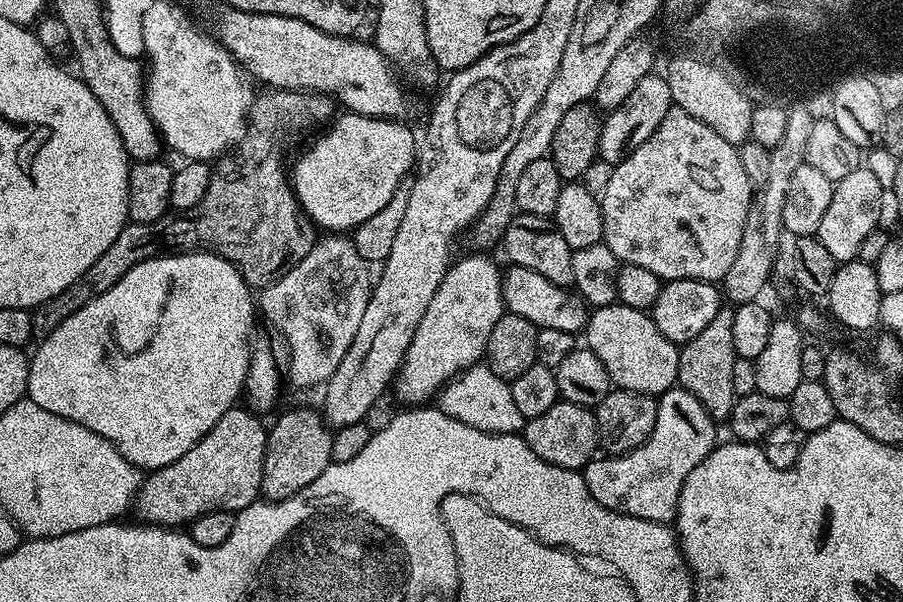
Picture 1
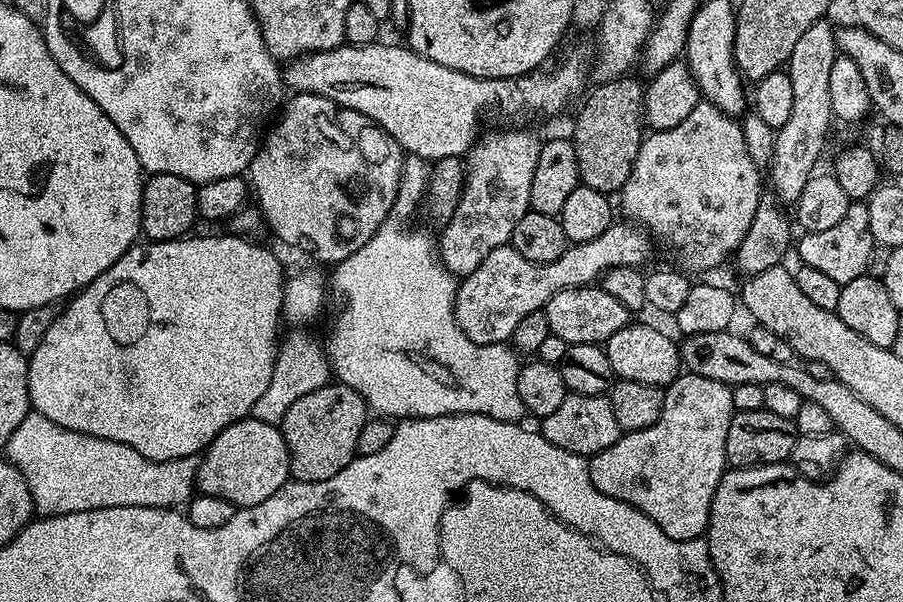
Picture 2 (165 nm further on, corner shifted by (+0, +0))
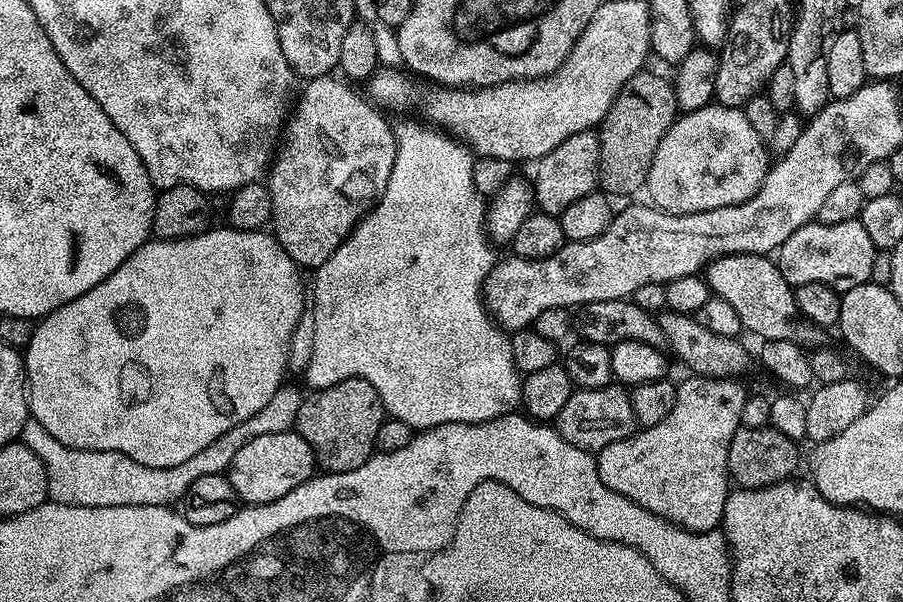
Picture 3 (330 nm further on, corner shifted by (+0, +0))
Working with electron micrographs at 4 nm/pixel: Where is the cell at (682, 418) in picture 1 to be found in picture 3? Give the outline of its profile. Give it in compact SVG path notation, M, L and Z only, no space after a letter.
M693 374L687 378L689 380L679 381L674 410L670 410L662 422L649 428L640 428L618 442L610 442L610 446L595 453L596 465L598 478L602 478L602 482L614 490L614 494L622 494L622 498L638 502L638 506L674 522L679 528L691 532L710 532L719 529L724 519L724 507L730 491L730 442L742 427L742 406L750 392L736 378L720 379Z

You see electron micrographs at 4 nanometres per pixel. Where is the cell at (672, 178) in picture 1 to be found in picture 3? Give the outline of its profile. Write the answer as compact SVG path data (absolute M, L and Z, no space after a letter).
M713 102L693 112L677 115L670 130L666 130L662 142L658 142L654 162L650 162L647 199L655 207L675 216L741 204L749 200L762 186L770 167L768 154L770 152L765 140L750 127L746 114L739 108L723 108L721 104Z

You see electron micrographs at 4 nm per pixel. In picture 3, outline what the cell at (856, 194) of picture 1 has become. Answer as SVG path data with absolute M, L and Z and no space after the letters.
M859 218L837 224L813 222L803 224L794 230L794 234L790 234L790 238L786 238L778 250L778 267L790 285L818 282L843 294L854 286L862 286L871 281L877 251Z

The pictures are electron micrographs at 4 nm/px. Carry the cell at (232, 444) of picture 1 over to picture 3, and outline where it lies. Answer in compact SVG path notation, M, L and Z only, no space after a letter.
M295 430L282 434L262 434L262 438L250 438L238 454L234 454L234 462L227 470L227 478L234 486L234 490L240 495L245 505L269 504L282 494L290 494L294 486L302 486L302 482L312 479L317 475L318 465L316 455Z

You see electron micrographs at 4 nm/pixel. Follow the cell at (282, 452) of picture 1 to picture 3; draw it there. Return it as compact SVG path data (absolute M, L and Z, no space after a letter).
M350 378L329 388L309 391L298 406L298 418L294 430L302 438L306 438L306 442L310 442L316 455L316 463L325 473L345 472L358 470L358 466L365 464L376 452L378 426L382 426L385 419L386 413L382 406L382 398L378 398L378 390L374 390L374 386L370 386L370 382L362 378Z

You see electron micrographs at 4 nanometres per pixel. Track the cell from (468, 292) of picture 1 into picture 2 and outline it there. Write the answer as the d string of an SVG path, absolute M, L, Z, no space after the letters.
M614 222L608 227L605 232L598 234L598 238L590 238L590 242L582 242L581 244L574 244L565 248L564 252L558 258L554 258L554 262L549 264L535 264L526 258L522 258L522 254L518 254L518 250L514 250L510 246L499 248L498 250L490 250L490 254L486 254L486 258L482 258L482 266L478 266L478 270L474 270L469 276L463 277L456 285L456 301L454 302L454 314L458 326L466 334L466 338L470 338L470 342L478 342L479 344L502 344L511 341L514 330L518 326L518 322L522 322L522 318L526 318L526 314L534 314L541 311L545 304L550 302L550 298L554 298L554 294L558 294L558 290L570 290L571 288L587 288L595 285L597 281L603 277L605 272L612 268L640 268L652 256L652 244L649 233L645 229L637 226L632 222Z

